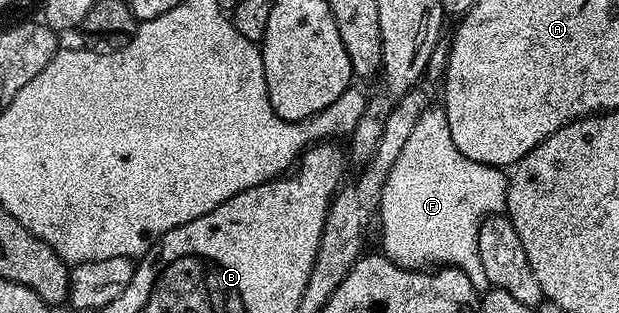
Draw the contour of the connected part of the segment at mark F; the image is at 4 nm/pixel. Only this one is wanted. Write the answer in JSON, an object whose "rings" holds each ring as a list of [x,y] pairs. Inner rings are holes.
{"rings":[[[430,106],[419,118],[411,138],[403,145],[403,152],[395,158],[391,174],[381,191],[381,244],[384,255],[393,260],[400,268],[424,269],[426,266],[448,266],[463,270],[471,278],[474,293],[481,294],[490,287],[487,270],[483,270],[483,258],[479,258],[477,235],[481,221],[490,214],[505,212],[509,177],[500,168],[469,160],[453,145],[451,126],[447,126],[444,107]]]}

